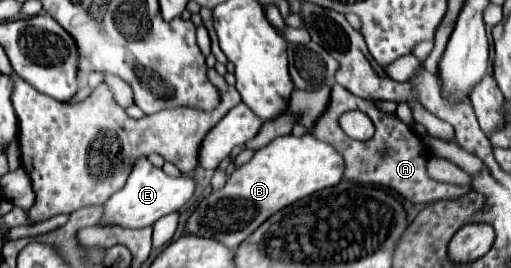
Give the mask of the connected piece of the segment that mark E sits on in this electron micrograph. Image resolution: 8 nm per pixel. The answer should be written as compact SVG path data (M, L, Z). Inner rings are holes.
M139 157L133 165L133 171L131 171L125 187L121 191L117 191L115 195L111 195L111 199L105 203L105 221L101 221L101 225L117 223L121 227L131 227L131 229L149 227L163 215L179 211L193 197L195 189L197 189L195 177L165 175L165 171L159 167L153 167L147 161L147 157Z

